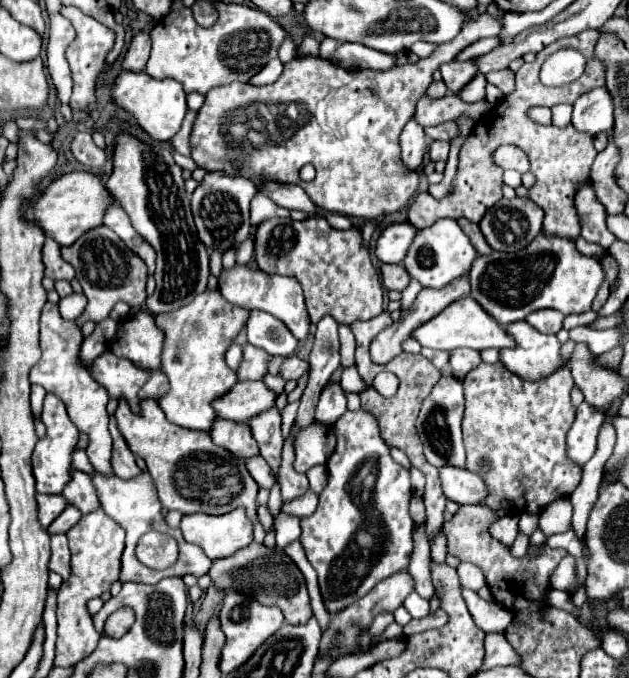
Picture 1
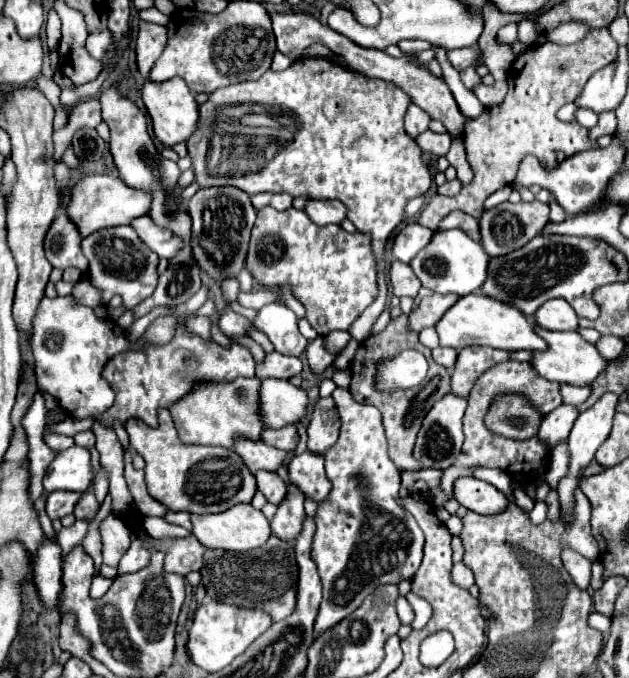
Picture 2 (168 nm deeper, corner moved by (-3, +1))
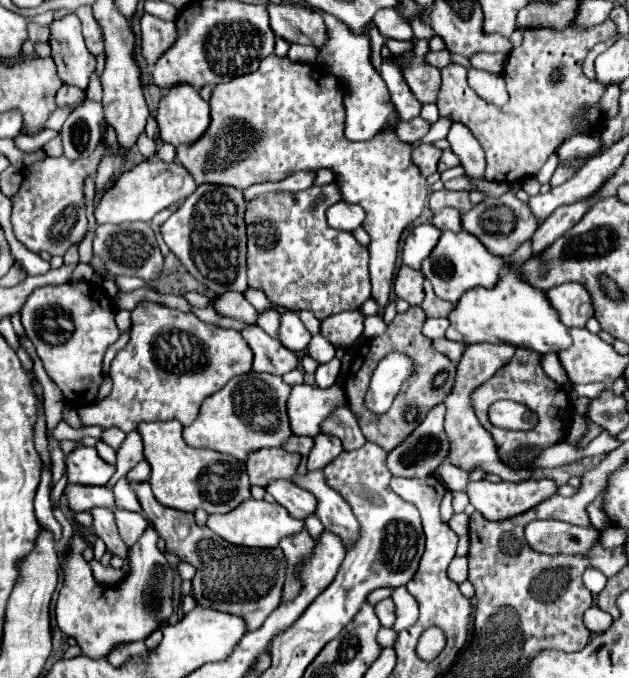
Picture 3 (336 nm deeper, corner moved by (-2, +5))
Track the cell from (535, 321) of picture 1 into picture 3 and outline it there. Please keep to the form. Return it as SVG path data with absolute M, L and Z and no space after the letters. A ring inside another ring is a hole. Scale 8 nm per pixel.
M561 284L547 292L551 306L557 310L559 320L567 324L567 328L577 326L583 328L585 322L593 316L591 298L581 288L581 284Z

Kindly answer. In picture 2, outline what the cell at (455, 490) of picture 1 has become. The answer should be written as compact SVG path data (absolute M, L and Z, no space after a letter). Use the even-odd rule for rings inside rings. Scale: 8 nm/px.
M458 478L454 484L454 498L468 510L484 516L500 514L510 504L504 492L496 492L496 488L478 478Z

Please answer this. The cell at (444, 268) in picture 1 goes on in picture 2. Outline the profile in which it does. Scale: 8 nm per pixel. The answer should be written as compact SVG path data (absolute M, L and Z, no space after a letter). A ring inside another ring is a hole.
M438 230L432 238L432 242L418 252L418 256L410 262L414 274L422 282L422 286L438 292L438 294L456 294L466 296L482 288L486 280L490 256L484 252L484 248L474 242L466 232L462 230Z

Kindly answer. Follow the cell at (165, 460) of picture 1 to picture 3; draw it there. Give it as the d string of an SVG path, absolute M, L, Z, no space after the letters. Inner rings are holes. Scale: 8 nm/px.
M179 420L143 422L137 428L145 444L145 460L151 466L149 484L155 500L163 506L183 512L203 508L207 514L227 514L243 500L251 498L245 462L221 452L211 452L207 448L187 446L181 438L181 428L183 426Z

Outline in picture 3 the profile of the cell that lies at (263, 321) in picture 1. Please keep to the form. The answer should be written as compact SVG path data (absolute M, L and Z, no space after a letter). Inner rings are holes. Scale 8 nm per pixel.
M287 310L281 314L281 324L279 324L277 334L279 334L279 342L293 352L305 350L311 340L311 334L307 332L303 322L299 320L299 314L293 310Z

